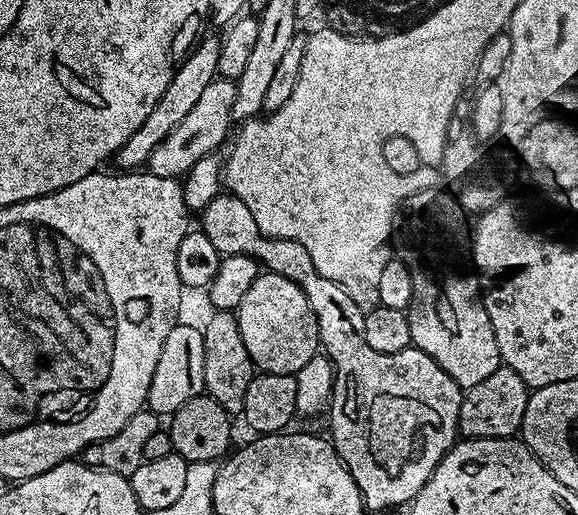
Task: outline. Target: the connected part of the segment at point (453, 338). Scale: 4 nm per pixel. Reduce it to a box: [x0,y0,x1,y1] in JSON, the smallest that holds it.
[394,188,502,390]

